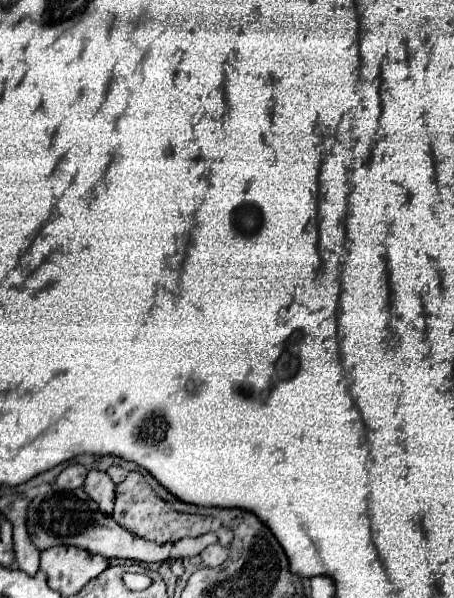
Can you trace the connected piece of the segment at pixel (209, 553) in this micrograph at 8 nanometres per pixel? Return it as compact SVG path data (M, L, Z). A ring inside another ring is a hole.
M210 545L210 547L206 547L206 549L200 553L200 557L202 557L202 563L204 563L204 565L208 565L208 567L218 567L218 565L222 565L222 563L226 561L228 553L230 553L228 547Z

